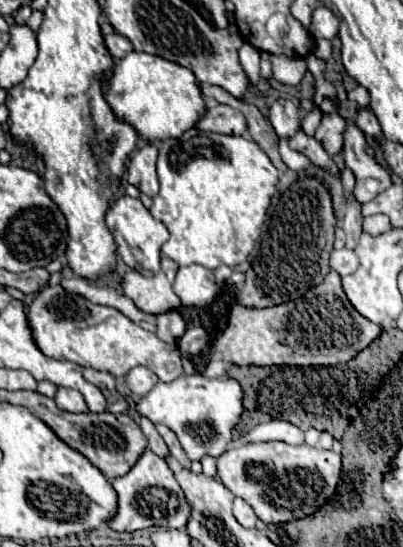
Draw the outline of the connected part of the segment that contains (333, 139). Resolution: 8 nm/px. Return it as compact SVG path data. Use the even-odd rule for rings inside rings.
M323 114L321 124L315 132L315 140L323 144L329 156L335 156L343 148L343 130L345 120L339 114Z

